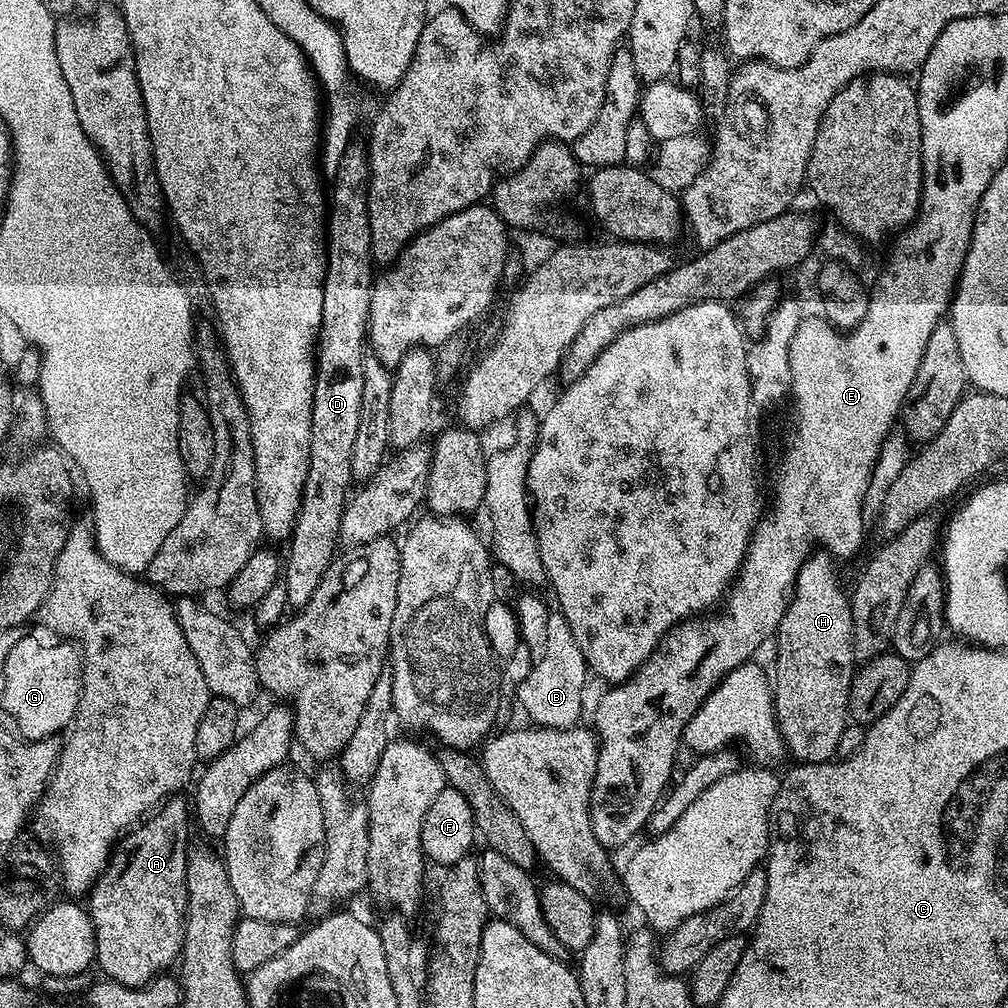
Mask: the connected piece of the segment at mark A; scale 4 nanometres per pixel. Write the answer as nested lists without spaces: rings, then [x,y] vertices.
[[[172,802],[163,805],[164,813],[141,819],[115,845],[104,872],[87,893],[86,911],[92,917],[96,935],[95,963],[107,979],[122,986],[142,988],[156,976],[161,975],[181,955],[184,938],[184,920],[187,910],[186,870],[189,845],[188,820],[180,816]]]

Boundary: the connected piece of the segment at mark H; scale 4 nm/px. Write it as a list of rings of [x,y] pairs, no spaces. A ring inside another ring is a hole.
[[[816,550],[809,556],[808,560],[798,570],[796,588],[792,592],[792,598],[788,602],[788,609],[782,618],[780,627],[774,637],[776,643],[776,676],[774,672],[774,715],[778,725],[778,734],[784,738],[784,744],[792,751],[793,761],[801,764],[826,764],[836,756],[838,750],[838,738],[842,738],[842,730],[850,723],[850,713],[848,710],[848,699],[850,698],[850,686],[854,675],[854,661],[852,659],[852,601],[849,593],[844,592],[840,585],[840,576],[836,573],[836,564],[833,557],[827,551]]]

